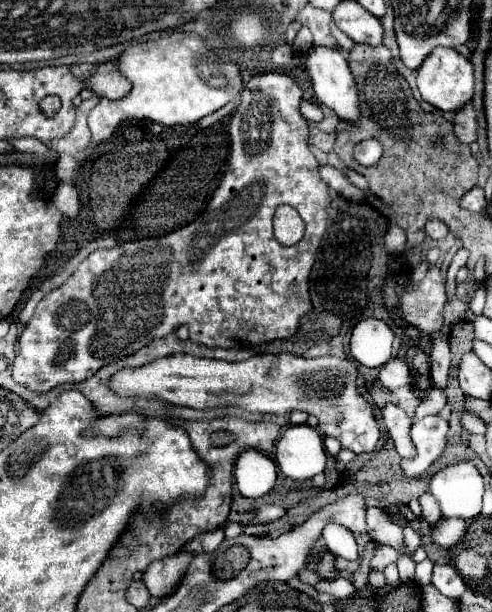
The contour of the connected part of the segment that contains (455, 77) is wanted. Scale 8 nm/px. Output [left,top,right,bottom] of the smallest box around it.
[417,47,475,111]

